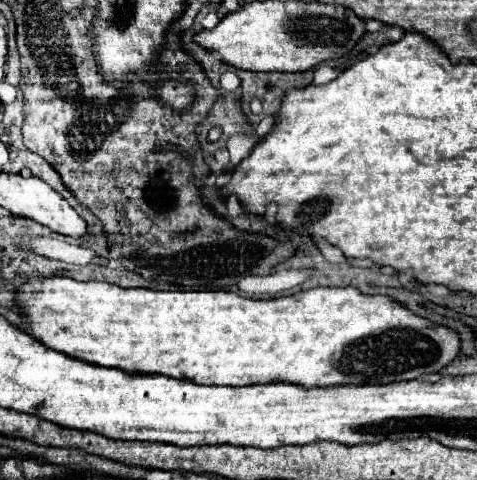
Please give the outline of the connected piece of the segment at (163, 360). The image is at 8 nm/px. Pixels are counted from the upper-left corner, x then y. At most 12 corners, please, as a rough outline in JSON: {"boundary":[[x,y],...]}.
{"boundary":[[28,280],[22,328],[194,384],[390,384],[460,334],[382,294]]}

